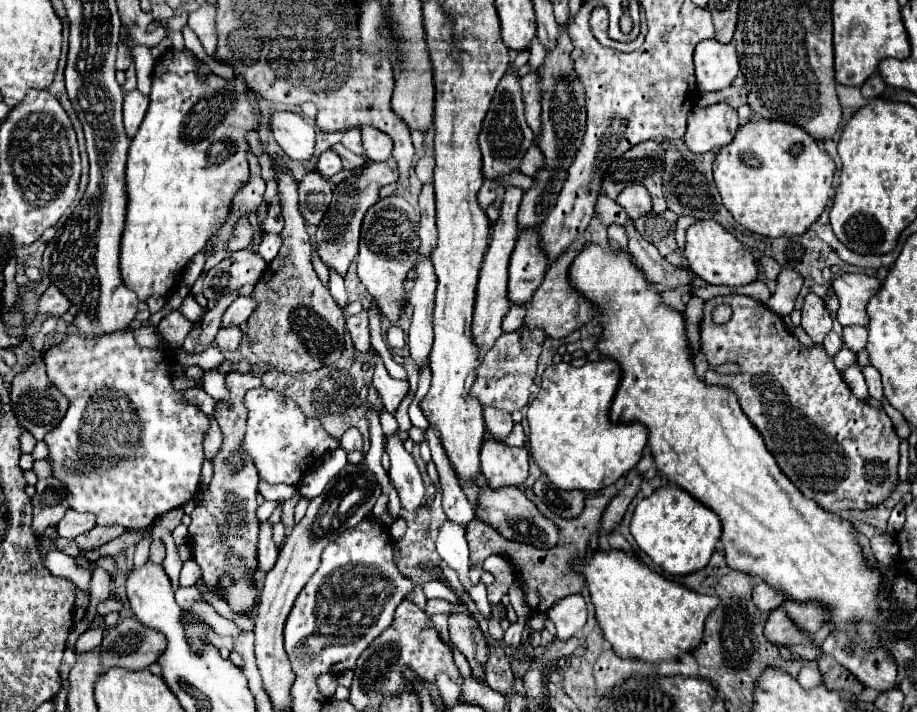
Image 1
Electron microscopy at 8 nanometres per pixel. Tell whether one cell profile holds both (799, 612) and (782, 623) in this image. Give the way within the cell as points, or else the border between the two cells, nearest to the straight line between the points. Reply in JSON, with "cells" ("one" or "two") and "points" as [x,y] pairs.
{"cells":"two","points":[[783,606],[789,617],[820,644]]}

